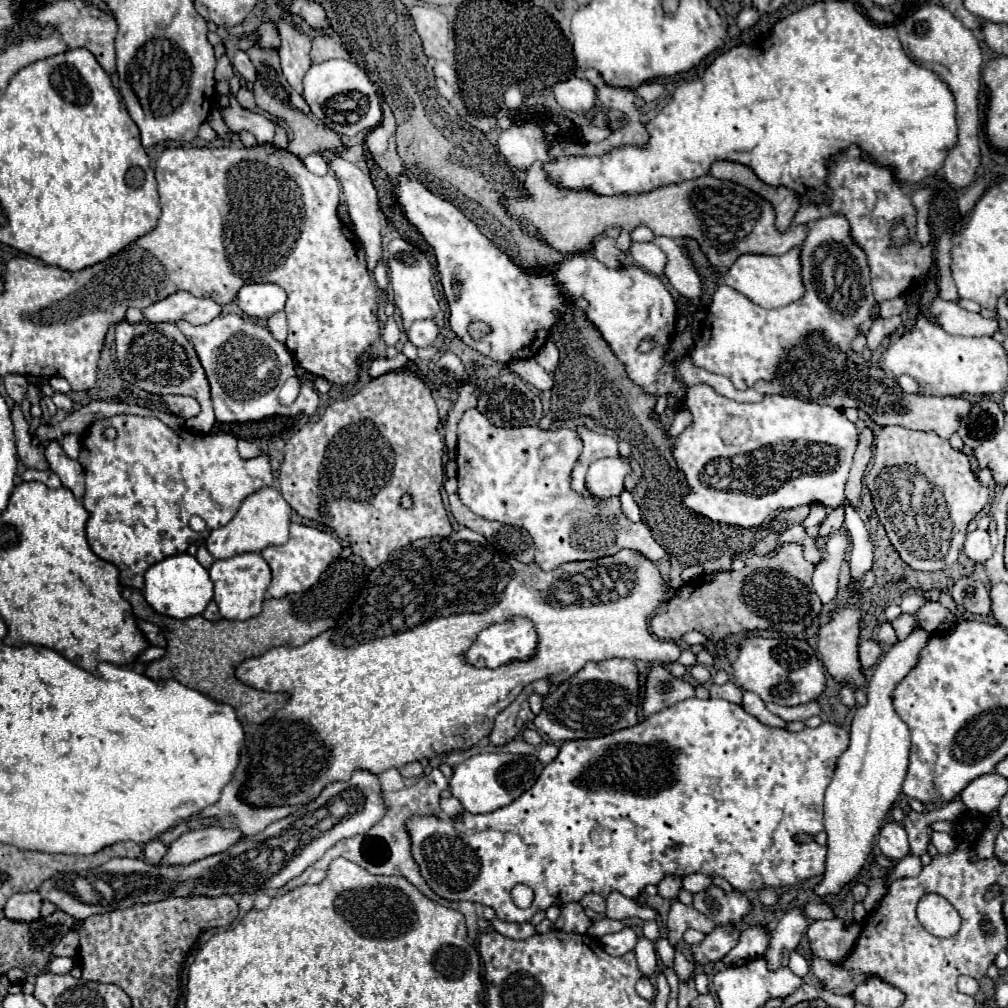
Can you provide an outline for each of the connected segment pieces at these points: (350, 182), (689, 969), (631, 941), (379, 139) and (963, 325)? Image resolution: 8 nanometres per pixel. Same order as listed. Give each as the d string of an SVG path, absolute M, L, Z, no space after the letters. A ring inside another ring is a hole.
M324 152L322 158L330 164L330 168L334 170L336 178L342 182L342 188L344 188L344 196L346 196L346 204L348 204L348 210L350 210L350 218L356 226L354 234L358 236L358 240L362 242L364 246L364 252L366 252L366 262L368 262L368 268L374 270L378 262L382 262L382 238L380 238L380 202L378 202L378 192L370 180L370 176L366 176L360 168L356 168L354 164L346 162L340 154L334 154L334 152Z
M676 952L674 972L678 974L678 980L680 982L686 982L686 980L694 978L694 974L696 974L696 962L694 960L688 960L682 952Z
M624 928L624 930L620 930L620 932L606 934L606 936L600 938L604 950L606 950L610 956L622 956L622 954L634 950L636 940L638 940L638 936L634 934L632 928Z
M382 102L382 122L366 136L366 146L372 154L384 154L388 148L388 140L396 132L396 122L392 116L392 110L386 102Z
M936 298L930 304L932 318L954 336L992 336L998 330L996 320L986 320L980 314L960 308L956 302Z

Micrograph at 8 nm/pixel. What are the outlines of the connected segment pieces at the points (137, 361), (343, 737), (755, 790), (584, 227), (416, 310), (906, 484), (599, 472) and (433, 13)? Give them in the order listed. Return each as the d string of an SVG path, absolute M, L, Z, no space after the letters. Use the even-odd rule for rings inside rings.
M126 320L120 322L116 326L116 358L118 358L122 378L134 384L136 388L148 394L156 394L156 396L184 394L184 396L196 398L202 406L202 412L190 418L186 426L198 434L210 432L210 428L214 426L210 386L206 380L204 368L196 356L196 350L184 338L184 334L178 330L176 324L170 324L170 322L152 324L148 320L142 320L138 324L130 324Z
M470 528L456 530L448 538L440 538L440 536L422 538L422 540L416 540L416 542L396 550L384 564L380 564L376 570L372 570L370 582L366 582L360 596L352 604L352 608L338 620L338 624L334 628L322 632L318 638L306 642L304 646L270 648L260 658L248 658L238 666L236 676L244 684L254 686L258 690L268 690L268 692L290 692L288 704L274 714L274 718L272 718L274 724L272 722L262 724L258 728L258 732L252 736L252 742L248 744L248 750L250 750L250 756L252 756L252 764L250 764L252 778L248 782L248 792L244 792L244 800L254 804L254 806L306 804L306 802L314 800L316 796L320 796L320 792L328 784L338 782L338 780L350 780L352 772L358 770L358 768L370 770L374 774L382 774L388 768L402 768L408 762L416 762L416 760L422 760L422 758L432 760L432 758L438 758L438 756L454 752L454 750L472 748L484 736L490 734L496 714L502 712L522 692L522 688L526 684L530 684L534 680L548 680L550 688L556 690L564 680L568 680L572 674L576 674L586 662L600 662L600 660L606 660L606 658L628 658L628 660L670 664L670 662L678 660L682 648L676 642L658 640L654 634L648 632L648 618L654 614L654 610L662 602L668 602L676 594L676 588L672 588L668 582L664 582L658 564L654 564L652 560L648 560L640 552L632 552L632 550L620 550L620 560L616 560L616 554L614 554L612 560L604 560L604 564L624 564L624 568L632 568L632 572L636 572L636 588L632 588L632 592L628 592L628 596L624 596L624 600L616 600L616 604L576 604L576 590L570 590L568 580L564 580L564 576L572 576L572 572L580 572L580 568L584 568L584 562L566 562L566 564L558 566L556 570L544 572L536 564L522 564L522 562L518 562L518 560L514 560L506 554L498 554L494 550L494 546L486 542L486 538L482 534L472 532ZM514 616L524 616L524 618L534 622L534 628L538 632L538 646L536 646L532 660L526 660L526 662L514 660L512 664L502 664L500 668L494 668L494 670L476 668L476 666L472 666L464 660L464 652L476 642L476 636L480 634L480 630L484 630L492 624L498 624L498 622L506 622L508 618L514 618Z
M688 698L684 702L678 702L674 706L668 706L652 716L646 716L642 722L636 726L618 730L614 734L594 738L594 740L572 740L572 742L562 742L560 754L556 756L554 762L546 764L538 782L524 792L520 798L516 798L508 808L498 808L496 812L490 814L470 814L462 812L462 816L456 818L442 818L442 816L412 816L406 820L406 828L410 834L410 844L412 844L412 858L416 860L420 874L424 876L426 884L440 896L450 902L480 902L482 906L494 908L496 916L504 922L530 922L532 916L538 910L546 910L550 906L564 906L568 902L578 902L584 894L596 892L600 896L608 896L612 890L622 892L628 898L636 898L644 886L648 884L658 884L664 876L688 876L694 872L702 872L706 876L720 876L728 880L736 890L740 892L750 892L750 890L762 890L762 888L778 888L778 886L792 886L800 880L820 876L824 874L824 860L826 860L826 846L820 844L798 844L792 840L794 834L806 832L816 836L820 830L824 830L824 792L834 776L836 760L840 758L840 752L848 748L848 732L838 726L824 722L818 728L804 728L802 732L788 732L782 728L770 728L756 720L752 714L748 714L742 706L732 704L722 698ZM660 746L660 752L642 752L646 750L656 750ZM666 748L670 750L672 762L666 766ZM516 884L526 884L534 892L534 902L530 904L528 910L520 910L518 906L512 906L510 902L510 890Z
M532 164L526 172L524 186L528 192L524 200L504 200L510 214L522 220L532 236L544 238L562 254L584 250L590 242L600 238L608 226L622 228L616 248L628 250L630 232L636 226L646 224L660 236L696 238L710 264L716 270L728 270L742 254L780 256L790 248L800 246L808 234L808 226L804 224L792 224L788 230L780 232L774 224L776 214L768 200L736 182L724 182L710 174L680 184L666 184L664 188L654 188L652 192L642 194L596 196L588 190L572 192L570 188L556 188L556 184L548 180L544 164Z
M394 238L388 244L388 268L390 268L390 286L394 290L394 304L400 308L404 326L412 324L414 320L434 318L440 310L440 304L434 296L434 266L426 258L424 252L420 252L416 246L406 242L404 238Z
M886 426L876 436L876 454L872 468L866 474L866 484L872 492L876 514L892 546L914 570L936 570L952 566L962 552L970 520L990 500L990 488L980 484L964 452L954 450L948 440L936 436L934 432L914 432L902 426Z
M626 456L602 458L590 464L590 470L586 474L586 488L598 498L618 496L624 490L624 478L631 473Z
M414 6L412 8L416 30L422 38L426 56L448 60L454 56L450 26L442 12L434 6Z

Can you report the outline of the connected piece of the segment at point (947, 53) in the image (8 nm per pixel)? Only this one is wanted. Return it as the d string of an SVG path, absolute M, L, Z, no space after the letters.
M922 6L914 14L896 24L900 42L906 42L906 50L912 60L936 72L952 90L958 106L958 144L946 156L944 168L938 178L944 178L952 188L968 186L974 180L974 172L980 166L978 92L982 70L982 48L972 30L968 30L958 18L954 18L944 6Z

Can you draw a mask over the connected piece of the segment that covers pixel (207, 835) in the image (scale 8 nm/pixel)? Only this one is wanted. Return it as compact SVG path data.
M208 826L182 834L174 844L170 844L168 854L162 864L190 864L206 856L228 850L232 844L244 840L244 834L238 828Z

